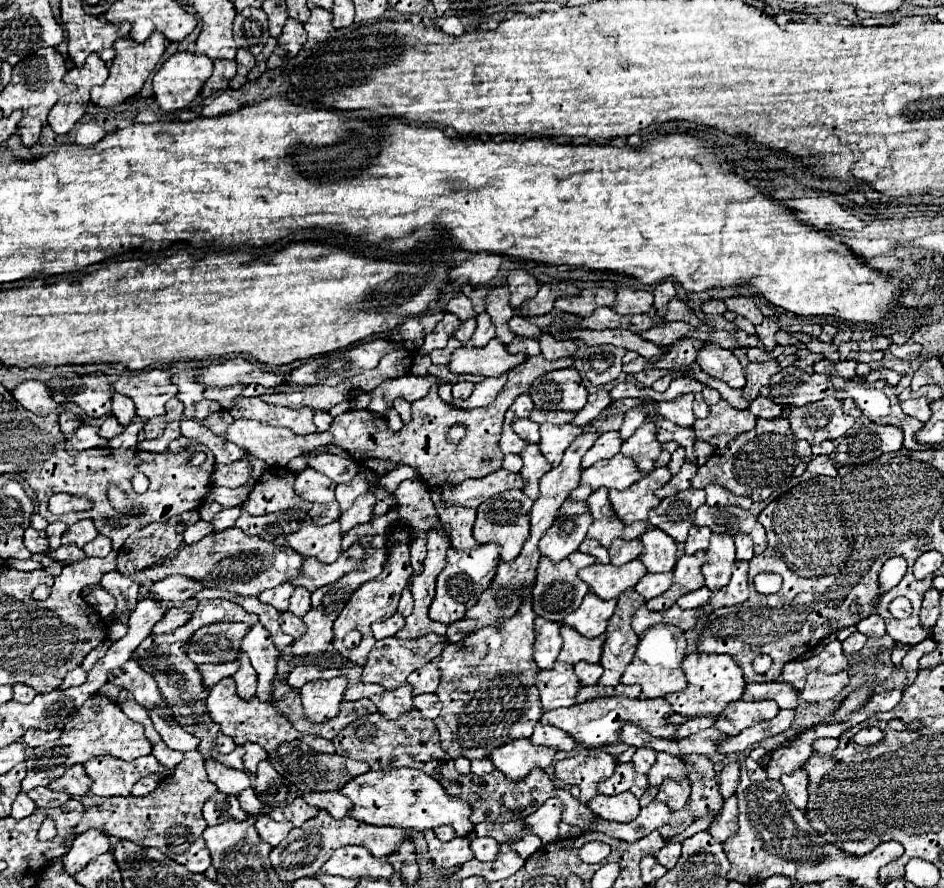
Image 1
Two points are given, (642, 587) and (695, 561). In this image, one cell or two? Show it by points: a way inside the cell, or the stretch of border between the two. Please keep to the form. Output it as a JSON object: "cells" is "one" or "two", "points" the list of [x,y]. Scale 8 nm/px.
{"cells":"two","points":[[647,601],[651,600],[652,598],[657,598],[658,596],[660,596],[660,594],[666,592],[666,590],[672,585],[673,571]]}

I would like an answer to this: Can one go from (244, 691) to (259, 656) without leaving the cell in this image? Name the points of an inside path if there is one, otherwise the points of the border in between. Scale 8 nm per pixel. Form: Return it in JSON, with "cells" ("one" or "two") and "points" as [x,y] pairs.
{"cells":"two","points":[[241,651],[248,655],[254,670],[257,672],[257,692],[255,697]]}

